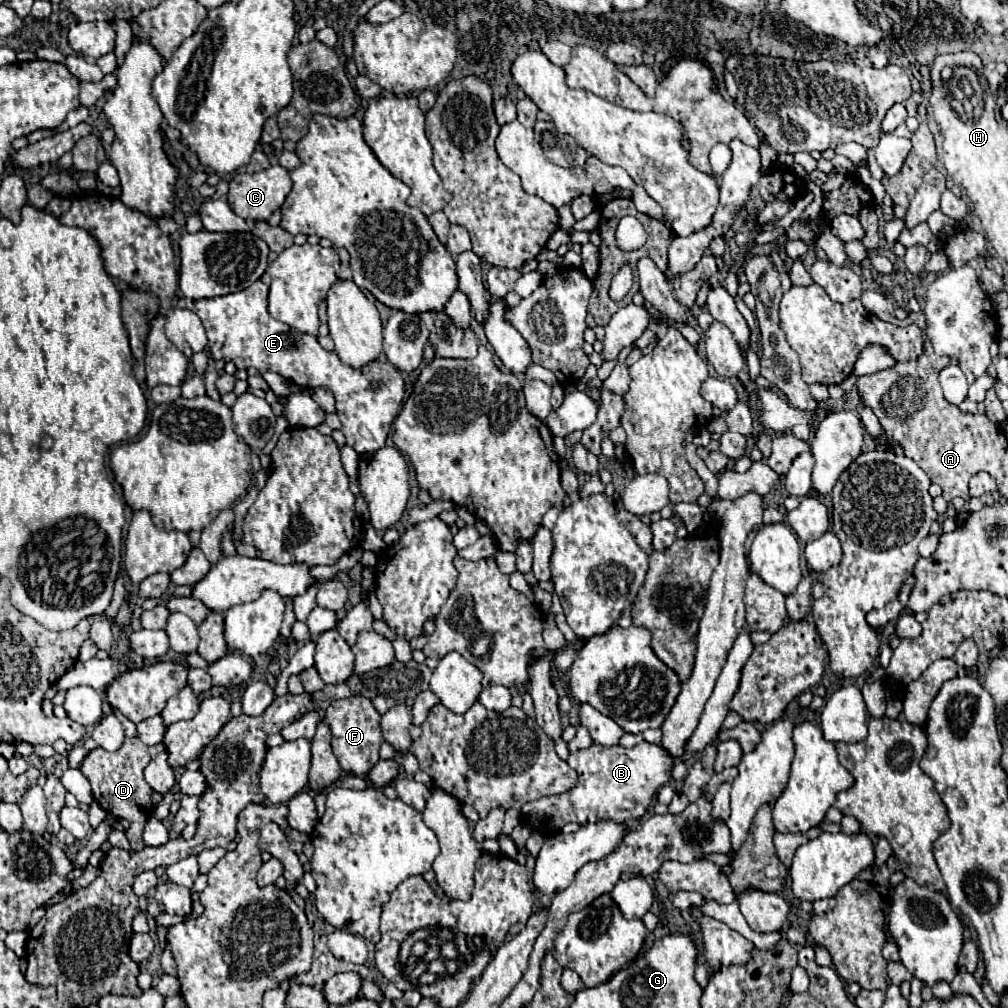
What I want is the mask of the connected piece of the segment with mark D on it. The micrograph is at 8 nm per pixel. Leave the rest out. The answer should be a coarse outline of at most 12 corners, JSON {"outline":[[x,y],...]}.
{"outline":[[126,738],[88,752],[80,770],[94,800],[128,820],[131,850],[145,847],[154,812],[146,764],[164,750]]}

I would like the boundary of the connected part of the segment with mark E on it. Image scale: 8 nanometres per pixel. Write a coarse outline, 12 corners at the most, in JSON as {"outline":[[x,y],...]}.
{"outline":[[268,286],[180,298],[214,360],[336,398],[346,444],[386,444],[404,380],[268,312]]}

